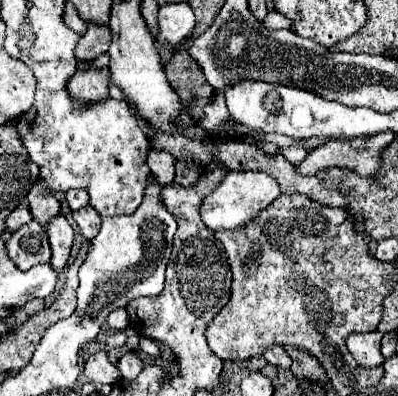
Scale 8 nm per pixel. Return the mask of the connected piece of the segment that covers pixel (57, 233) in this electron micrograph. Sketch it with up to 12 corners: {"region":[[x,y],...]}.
{"region":[[60,214],[46,224],[56,272],[68,264],[72,226]]}

